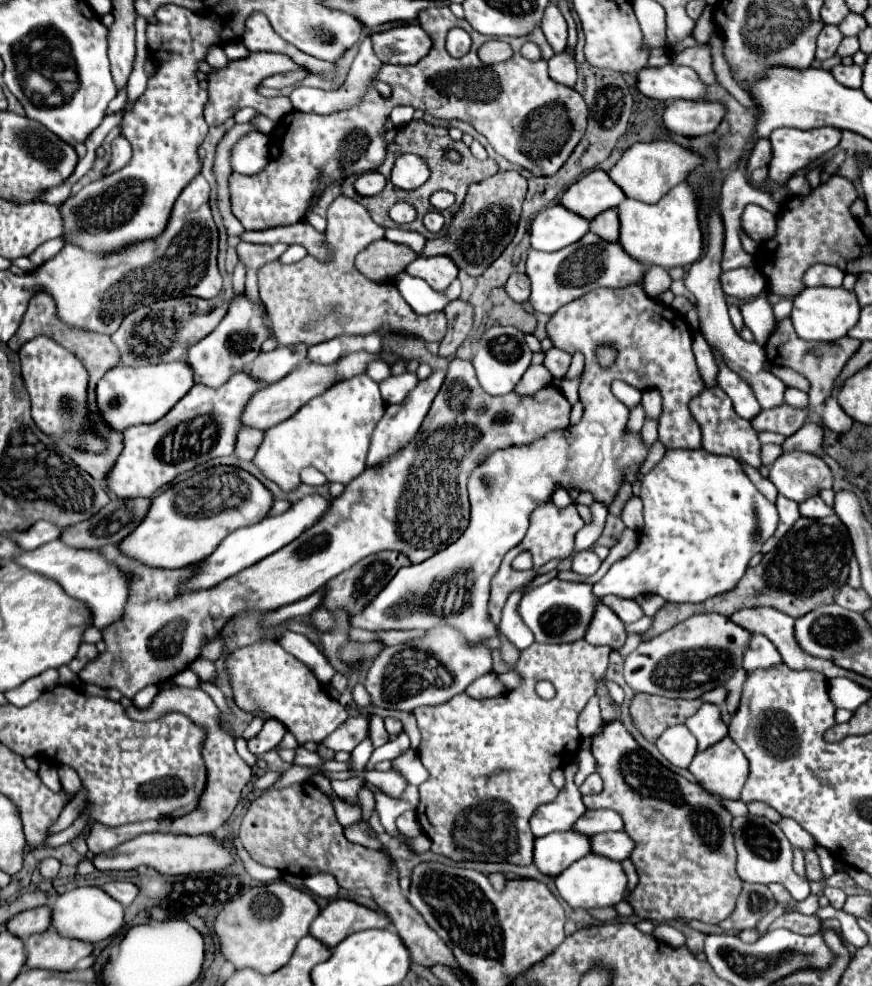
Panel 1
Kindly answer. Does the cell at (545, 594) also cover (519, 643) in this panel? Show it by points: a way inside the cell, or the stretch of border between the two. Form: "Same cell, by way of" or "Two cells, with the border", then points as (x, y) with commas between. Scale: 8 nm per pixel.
Two cells, with the border (524, 594), (517, 612), (524, 620), (525, 626), (532, 630), (535, 642)

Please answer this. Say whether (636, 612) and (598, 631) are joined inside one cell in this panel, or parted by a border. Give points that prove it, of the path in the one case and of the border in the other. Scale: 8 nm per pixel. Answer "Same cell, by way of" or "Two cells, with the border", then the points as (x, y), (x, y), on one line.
Two cells, with the border (603, 604), (606, 604), (608, 607), (610, 607), (610, 609), (614, 611), (614, 613), (616, 613), (617, 618), (620, 618), (625, 624)

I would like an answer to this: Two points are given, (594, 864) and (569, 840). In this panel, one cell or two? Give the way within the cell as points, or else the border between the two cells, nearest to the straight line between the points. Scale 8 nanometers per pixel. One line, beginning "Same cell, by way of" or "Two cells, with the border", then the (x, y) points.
Two cells, with the border (553, 878), (556, 878), (564, 869), (570, 867), (574, 861), (578, 861), (578, 859), (585, 857), (591, 852)

